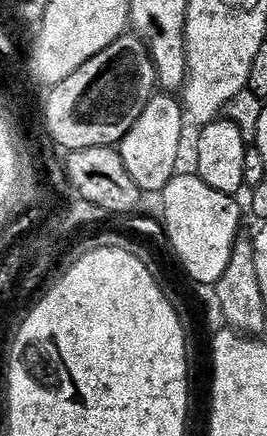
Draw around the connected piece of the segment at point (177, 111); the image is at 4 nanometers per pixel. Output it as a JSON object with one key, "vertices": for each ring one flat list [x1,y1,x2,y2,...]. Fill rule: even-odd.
{"vertices":[[165,91,159,92,144,107,144,115,132,123,132,131,124,135,117,146,118,153,124,159,124,167,128,167,128,175,132,175,132,183,141,189,143,194,160,195,164,187,179,172,178,156,182,153,182,125,184,126,184,110,177,96]]}

